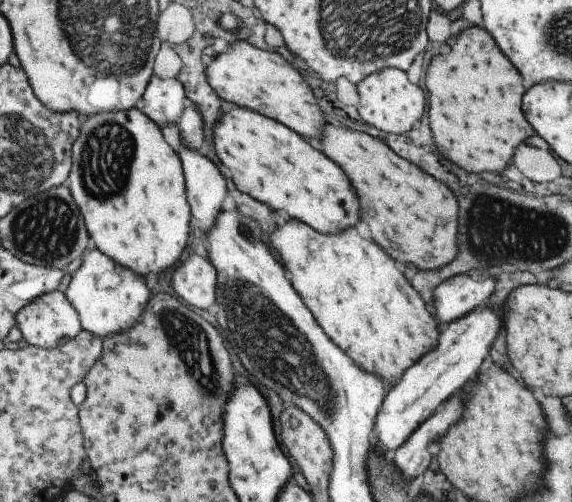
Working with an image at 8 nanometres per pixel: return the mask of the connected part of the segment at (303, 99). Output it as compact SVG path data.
M248 41L231 44L228 54L217 54L206 76L216 94L237 107L247 108L281 122L300 136L321 140L329 124L310 84L280 53L263 51Z

